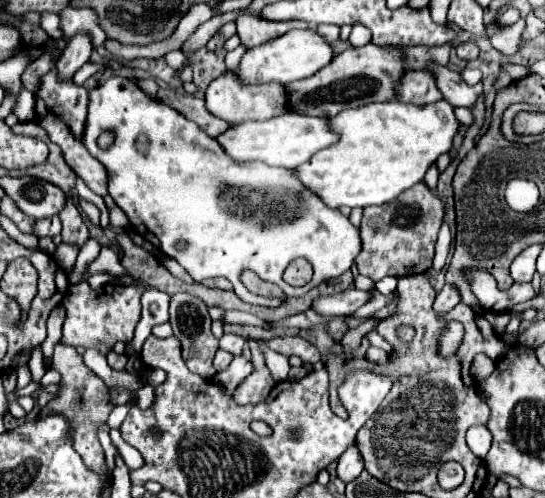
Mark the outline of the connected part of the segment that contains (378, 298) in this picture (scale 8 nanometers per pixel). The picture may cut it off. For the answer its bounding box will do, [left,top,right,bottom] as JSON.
[354,288,396,318]

